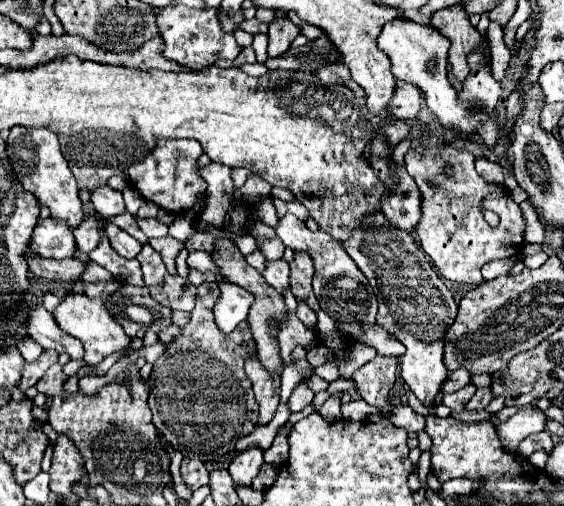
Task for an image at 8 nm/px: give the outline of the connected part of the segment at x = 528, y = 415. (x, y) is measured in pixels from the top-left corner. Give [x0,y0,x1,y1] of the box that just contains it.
[496,408,546,450]

